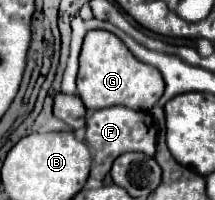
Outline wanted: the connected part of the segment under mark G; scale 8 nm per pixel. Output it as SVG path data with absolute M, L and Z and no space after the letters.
M90 30L84 36L80 52L80 70L78 70L78 96L82 98L88 110L100 110L108 106L128 106L132 110L148 112L162 96L164 82L162 74L154 66L140 64L124 42L106 30Z

